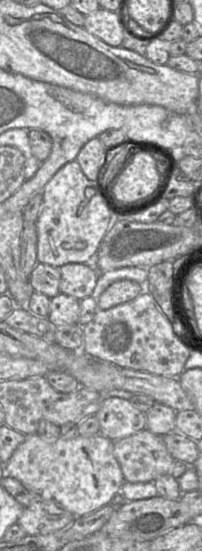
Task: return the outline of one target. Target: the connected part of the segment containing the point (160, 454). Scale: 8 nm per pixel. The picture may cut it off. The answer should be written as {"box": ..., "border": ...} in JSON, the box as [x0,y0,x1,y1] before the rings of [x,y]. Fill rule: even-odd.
{"box":[114,428,175,482],"border":[[[147,428],[115,441],[114,455],[127,482],[154,482],[161,475],[172,475],[175,459],[168,452],[163,437]]]}

